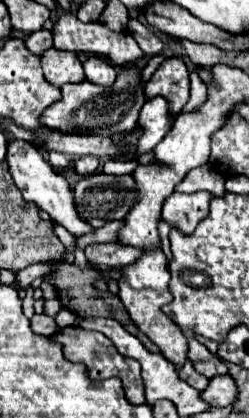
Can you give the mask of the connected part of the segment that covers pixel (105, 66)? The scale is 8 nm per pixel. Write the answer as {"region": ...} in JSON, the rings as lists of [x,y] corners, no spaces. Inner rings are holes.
{"region":[[[89,57],[85,63],[85,79],[93,81],[95,85],[101,85],[101,87],[109,87],[113,85],[117,73],[115,73],[115,67],[109,65],[105,59],[95,59],[95,57]]]}

